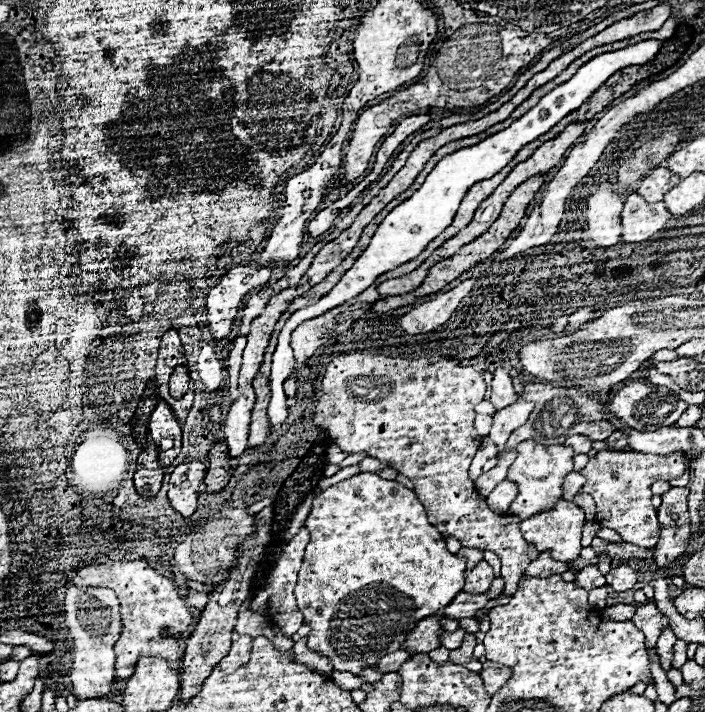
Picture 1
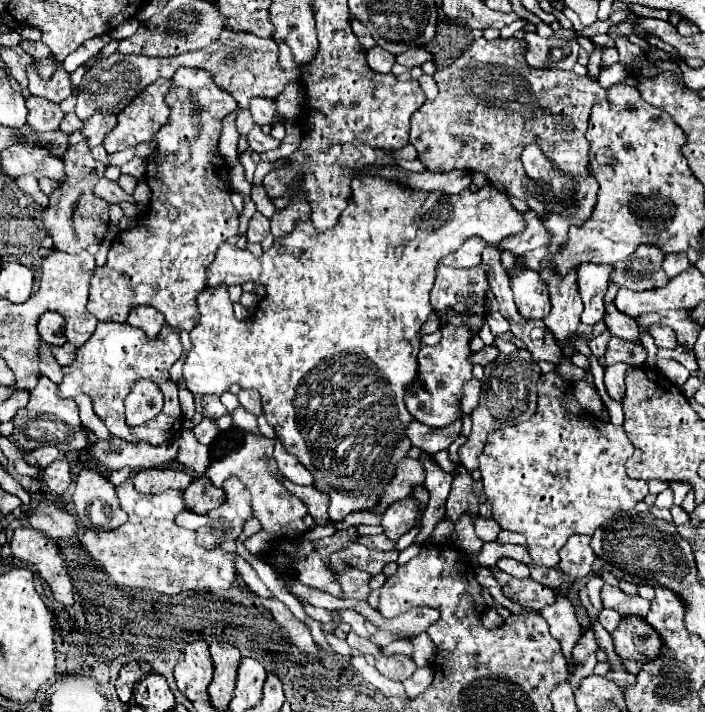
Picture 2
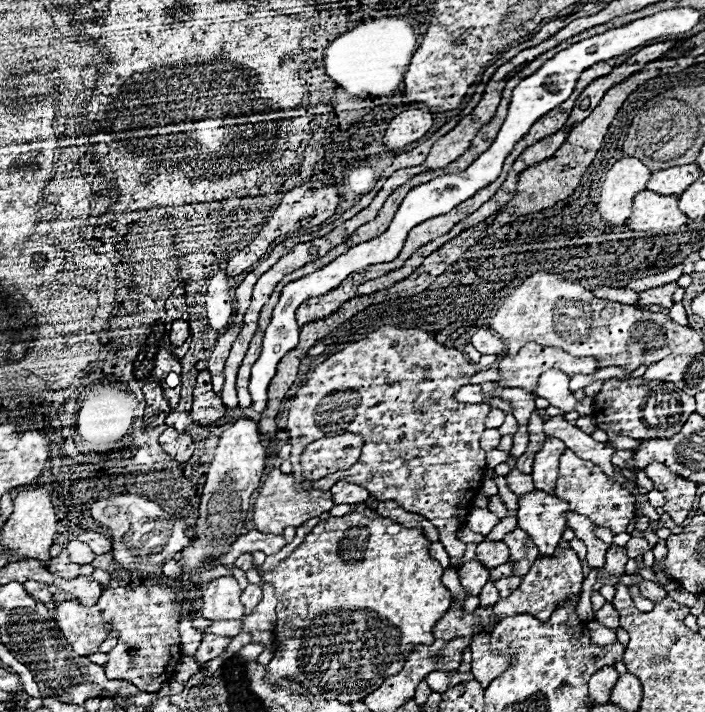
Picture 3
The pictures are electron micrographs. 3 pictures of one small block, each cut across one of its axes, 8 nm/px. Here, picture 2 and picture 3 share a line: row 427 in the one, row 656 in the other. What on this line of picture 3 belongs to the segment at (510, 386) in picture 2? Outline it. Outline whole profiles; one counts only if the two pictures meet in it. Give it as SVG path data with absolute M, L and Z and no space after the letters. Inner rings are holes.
M480 632L478 636L474 636L470 642L470 650L472 650L472 674L482 684L482 688L488 688L492 680L502 676L512 666L510 658L506 658L504 654L494 654L490 650L488 632Z

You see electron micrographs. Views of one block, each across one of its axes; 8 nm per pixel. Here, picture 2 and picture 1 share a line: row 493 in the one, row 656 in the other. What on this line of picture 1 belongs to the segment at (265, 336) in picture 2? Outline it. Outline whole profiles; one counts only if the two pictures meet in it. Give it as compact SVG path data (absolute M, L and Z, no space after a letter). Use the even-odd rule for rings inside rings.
M370 472L346 478L314 498L304 526L310 532L310 542L304 550L294 596L304 614L304 624L312 628L306 646L328 656L338 672L360 674L366 668L374 668L386 652L400 648L396 642L404 642L416 622L436 614L462 592L466 558L448 552L446 540L428 522L426 510L416 494L400 482L384 480Z

